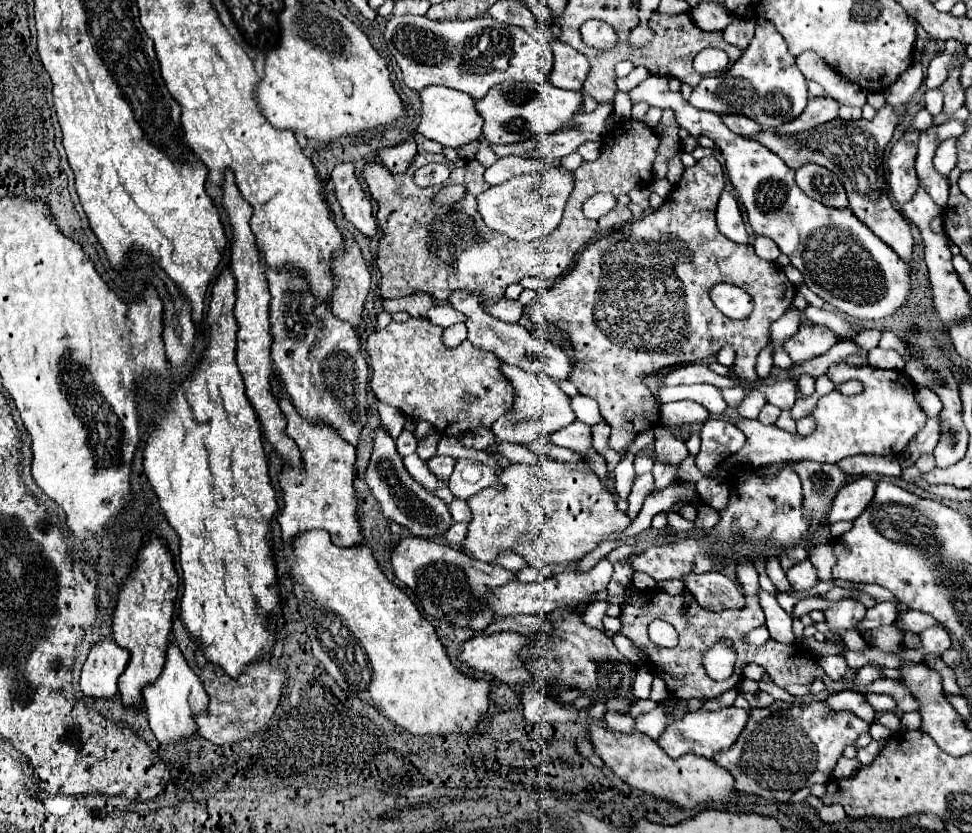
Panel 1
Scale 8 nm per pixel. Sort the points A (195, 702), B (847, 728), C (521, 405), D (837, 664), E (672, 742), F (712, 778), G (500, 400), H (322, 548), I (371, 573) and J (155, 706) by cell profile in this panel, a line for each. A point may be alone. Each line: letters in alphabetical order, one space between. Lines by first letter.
A J
B
C
D
E
F
G
H I

